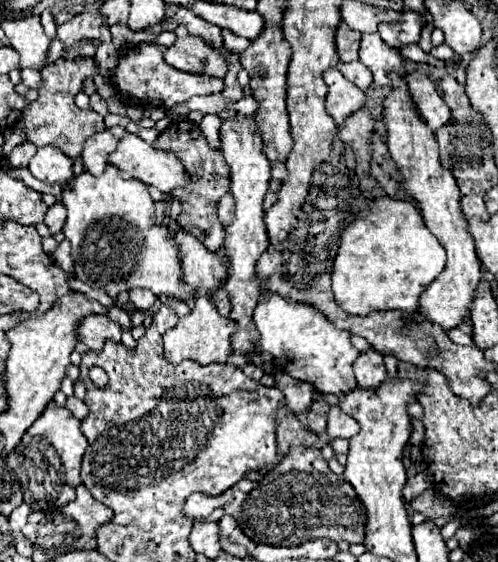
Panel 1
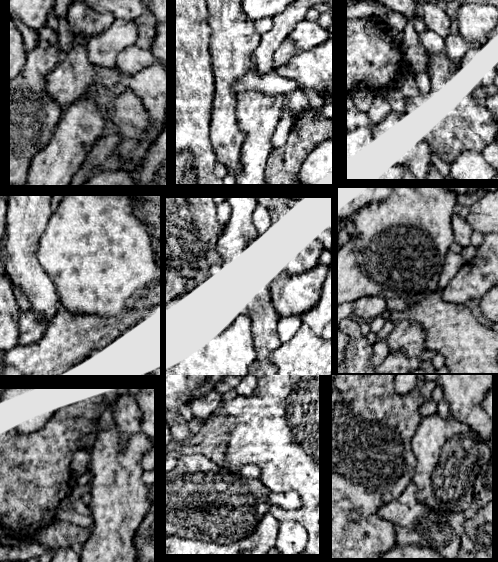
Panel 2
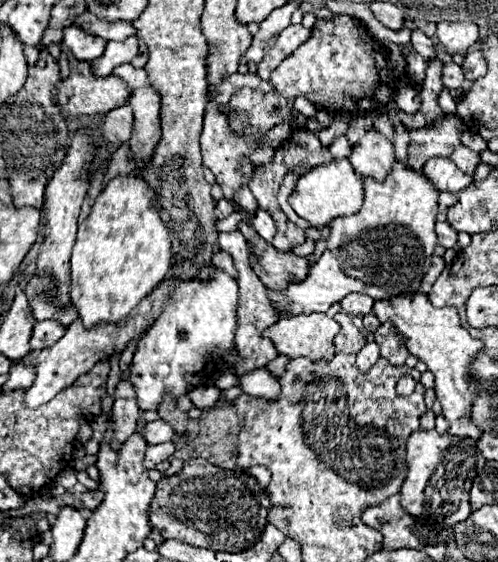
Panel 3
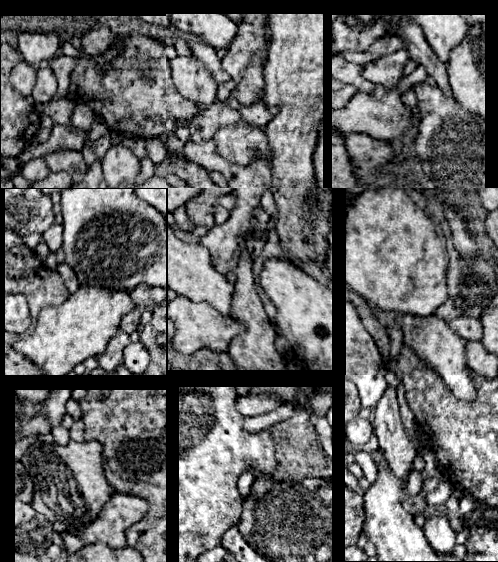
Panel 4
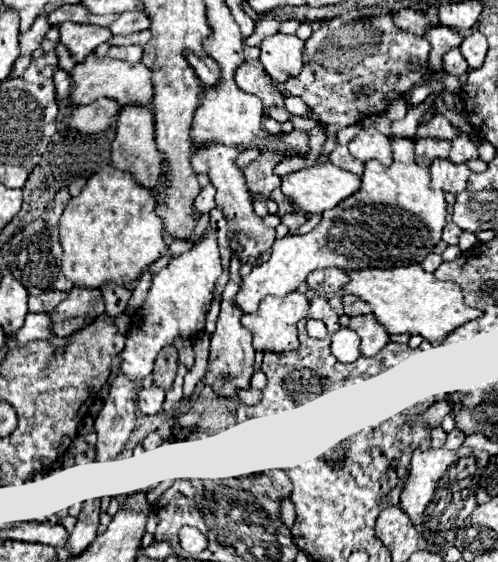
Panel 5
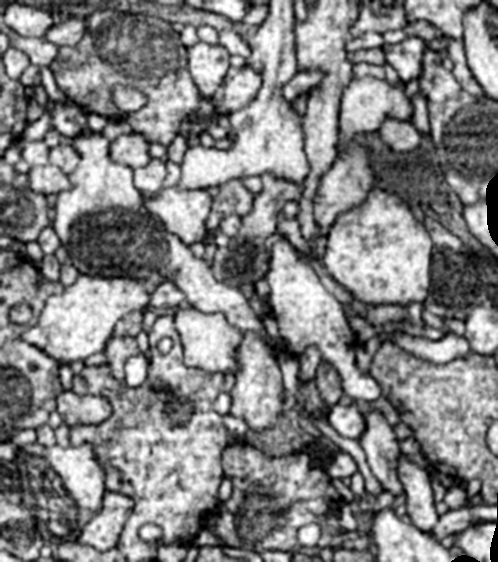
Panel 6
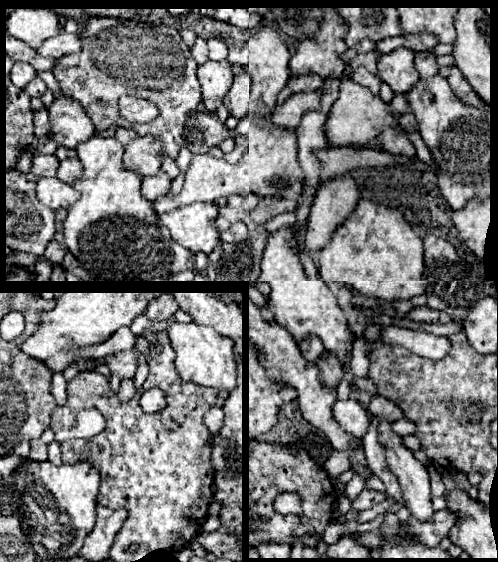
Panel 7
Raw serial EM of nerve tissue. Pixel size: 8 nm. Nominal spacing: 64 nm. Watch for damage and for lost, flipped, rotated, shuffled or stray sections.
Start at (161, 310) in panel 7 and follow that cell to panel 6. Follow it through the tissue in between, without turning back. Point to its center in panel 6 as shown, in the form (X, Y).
(168, 295)

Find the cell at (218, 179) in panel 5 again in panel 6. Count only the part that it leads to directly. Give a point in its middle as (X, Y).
(244, 261)

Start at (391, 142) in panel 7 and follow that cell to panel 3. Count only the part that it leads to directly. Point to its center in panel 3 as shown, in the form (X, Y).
(117, 125)

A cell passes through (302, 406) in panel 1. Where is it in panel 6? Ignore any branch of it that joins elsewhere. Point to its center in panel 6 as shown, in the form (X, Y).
(311, 358)

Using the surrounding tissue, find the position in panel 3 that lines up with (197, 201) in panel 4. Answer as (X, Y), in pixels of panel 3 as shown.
(288, 222)

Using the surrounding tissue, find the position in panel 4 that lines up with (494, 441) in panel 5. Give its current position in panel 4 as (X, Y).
(20, 443)

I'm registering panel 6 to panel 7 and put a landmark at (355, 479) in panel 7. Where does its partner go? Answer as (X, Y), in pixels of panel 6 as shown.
(356, 484)

